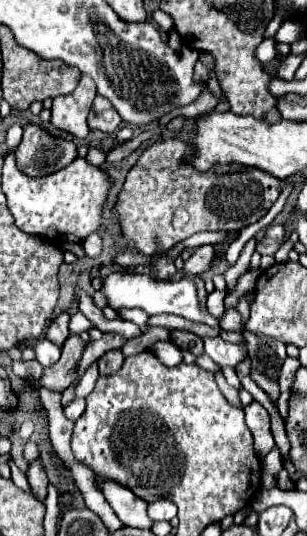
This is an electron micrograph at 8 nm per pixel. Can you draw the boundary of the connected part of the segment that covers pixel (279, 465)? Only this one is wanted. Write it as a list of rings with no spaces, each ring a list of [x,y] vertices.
[[[275,445],[272,451],[270,451],[261,461],[262,471],[265,473],[277,476],[277,474],[283,469],[283,459],[281,452]]]

